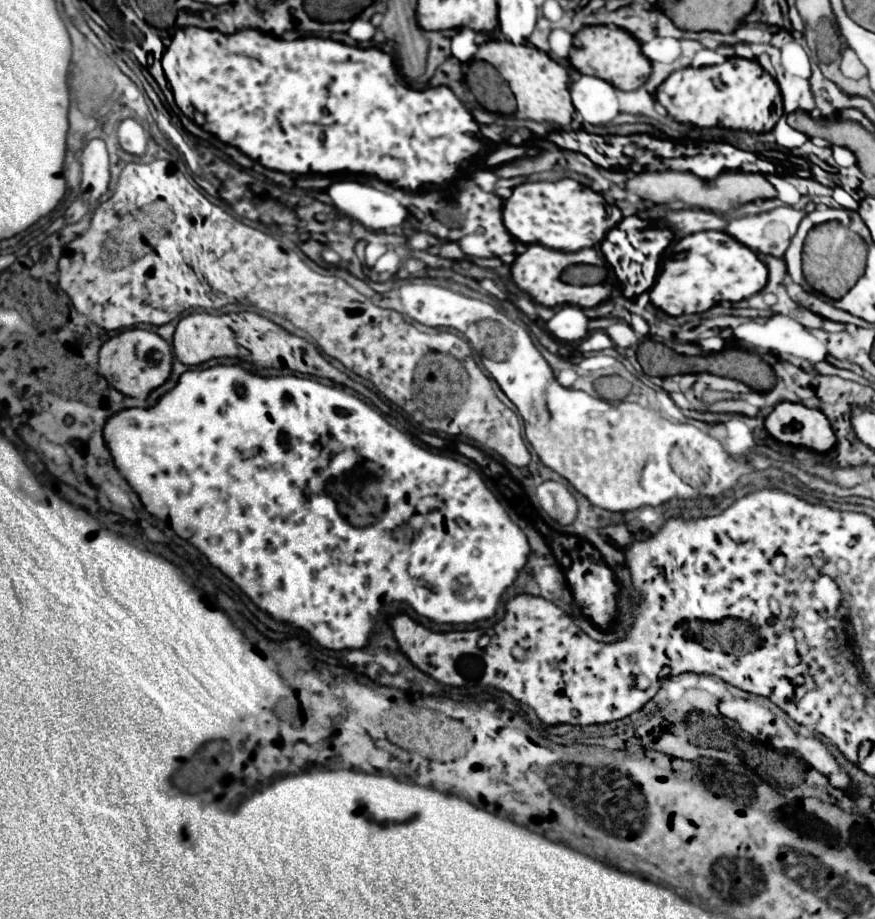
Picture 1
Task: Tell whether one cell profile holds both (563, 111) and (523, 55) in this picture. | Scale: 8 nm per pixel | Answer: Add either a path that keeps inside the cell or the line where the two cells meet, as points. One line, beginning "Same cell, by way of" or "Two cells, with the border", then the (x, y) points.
Same cell, by way of (555, 99)

